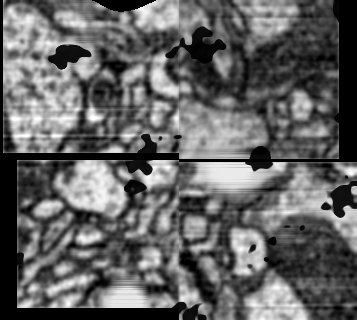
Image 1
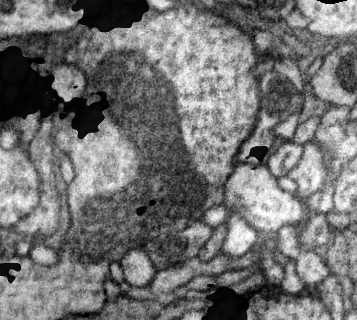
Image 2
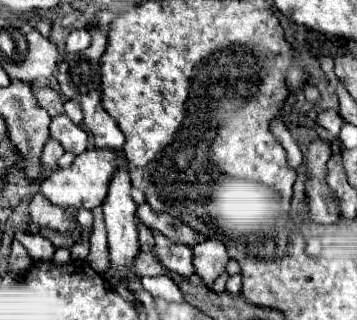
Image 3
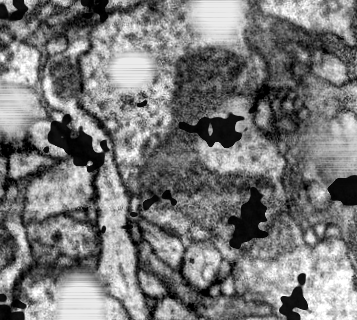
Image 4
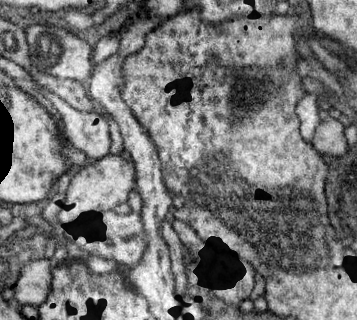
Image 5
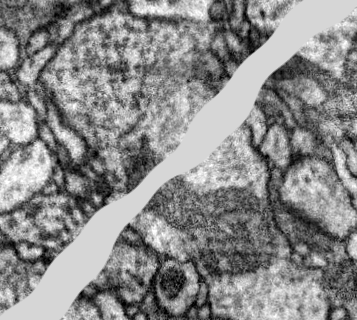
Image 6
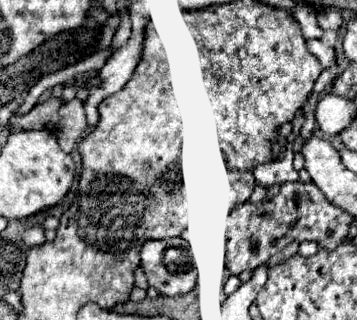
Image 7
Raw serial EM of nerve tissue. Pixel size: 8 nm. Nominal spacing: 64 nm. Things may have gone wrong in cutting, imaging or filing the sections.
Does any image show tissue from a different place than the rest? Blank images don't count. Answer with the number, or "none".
none

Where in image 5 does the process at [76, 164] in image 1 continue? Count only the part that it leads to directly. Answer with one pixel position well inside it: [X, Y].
[99, 187]

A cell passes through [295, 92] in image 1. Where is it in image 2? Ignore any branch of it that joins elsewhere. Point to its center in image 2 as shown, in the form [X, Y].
[139, 271]

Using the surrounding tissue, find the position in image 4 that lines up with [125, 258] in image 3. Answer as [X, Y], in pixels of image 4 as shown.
[119, 260]

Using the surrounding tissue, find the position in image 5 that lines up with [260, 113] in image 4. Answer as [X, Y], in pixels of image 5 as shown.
[307, 128]

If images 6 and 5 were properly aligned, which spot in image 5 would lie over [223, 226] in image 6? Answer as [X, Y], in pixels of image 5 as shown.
[281, 228]

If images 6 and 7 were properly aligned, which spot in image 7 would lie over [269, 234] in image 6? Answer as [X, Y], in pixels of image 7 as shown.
[77, 212]

